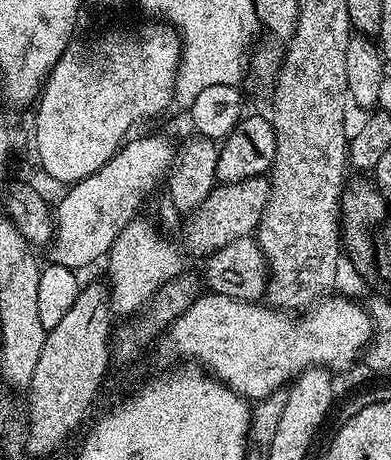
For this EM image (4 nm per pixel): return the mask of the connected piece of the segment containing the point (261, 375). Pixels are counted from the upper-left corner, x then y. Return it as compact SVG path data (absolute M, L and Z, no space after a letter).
M203 292L175 323L167 327L162 339L163 346L173 357L179 358L175 360L190 360L242 398L258 400L284 389L304 370L310 370L313 366L338 372L353 365L355 357L364 353L373 329L370 313L364 307L362 310L351 298L331 297L324 296L306 312L294 314L259 302L242 302L233 296Z

